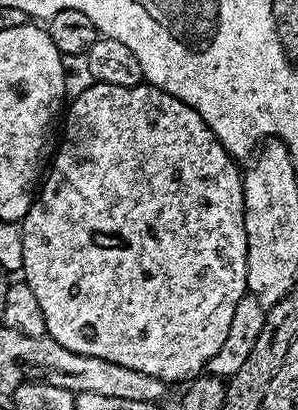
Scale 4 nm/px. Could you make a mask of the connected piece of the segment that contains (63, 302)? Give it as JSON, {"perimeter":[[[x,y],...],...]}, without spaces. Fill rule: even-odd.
{"perimeter":[[[95,83],[78,98],[71,100],[65,113],[66,130],[62,133],[62,146],[59,147],[58,154],[54,157],[54,166],[51,169],[49,166],[34,201],[30,204],[30,210],[26,212],[25,217],[20,222],[22,242],[24,243],[24,263],[22,264],[21,276],[26,285],[32,287],[36,299],[40,302],[40,311],[44,311],[47,334],[56,343],[68,347],[68,351],[76,351],[80,355],[92,355],[96,359],[108,359],[108,363],[120,363],[120,367],[130,367],[132,371],[159,377],[160,380],[167,383],[173,383],[173,381],[189,382],[209,366],[212,355],[216,355],[216,351],[220,351],[224,339],[228,339],[228,327],[232,327],[232,314],[236,311],[236,303],[240,303],[240,299],[247,296],[248,293],[246,287],[246,232],[242,218],[246,213],[242,202],[242,173],[230,162],[232,160],[231,154],[219,143],[214,132],[208,127],[208,123],[204,123],[204,119],[195,109],[188,107],[188,103],[168,95],[163,89],[158,89],[152,84],[143,83],[134,87],[116,87],[115,85]]]}

